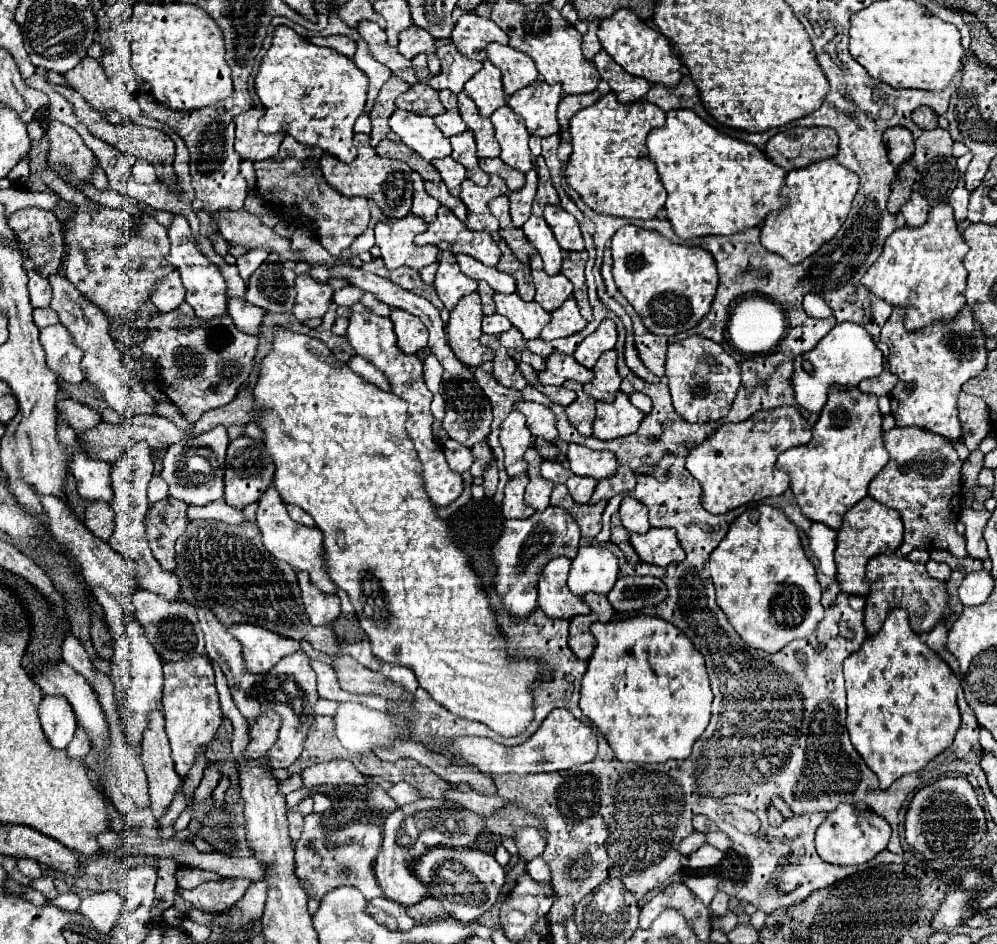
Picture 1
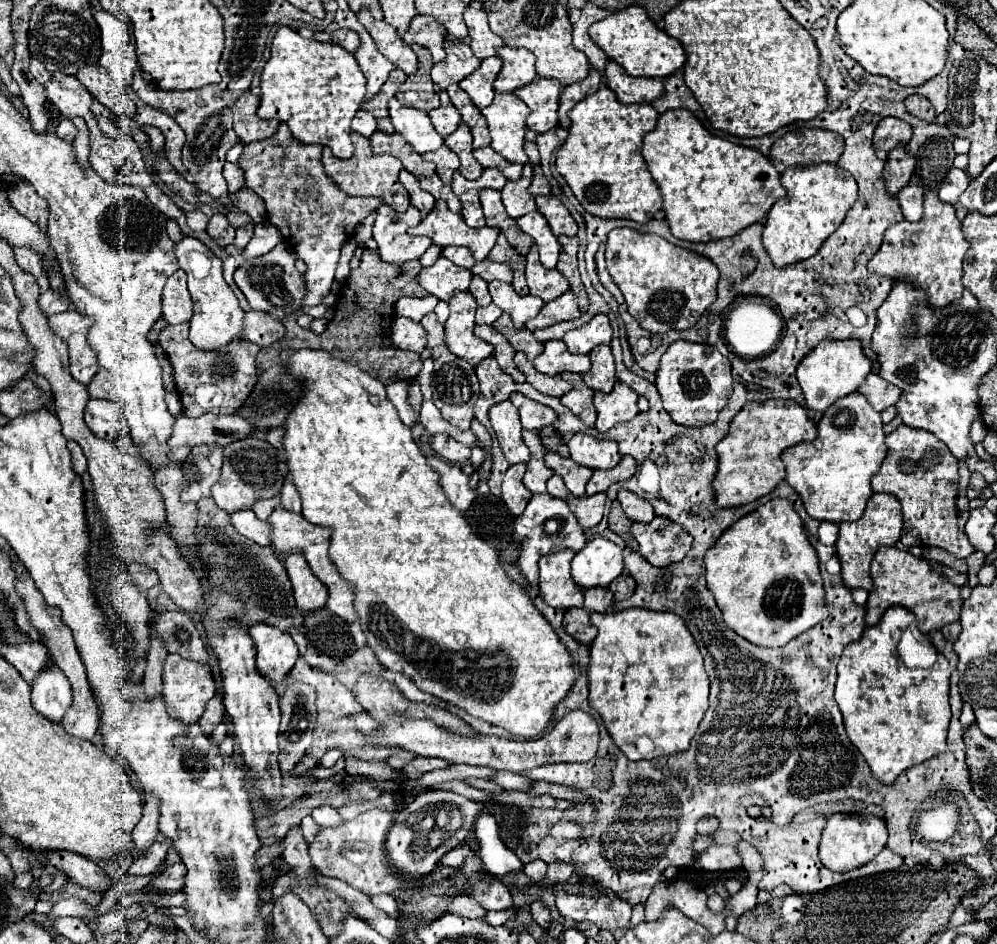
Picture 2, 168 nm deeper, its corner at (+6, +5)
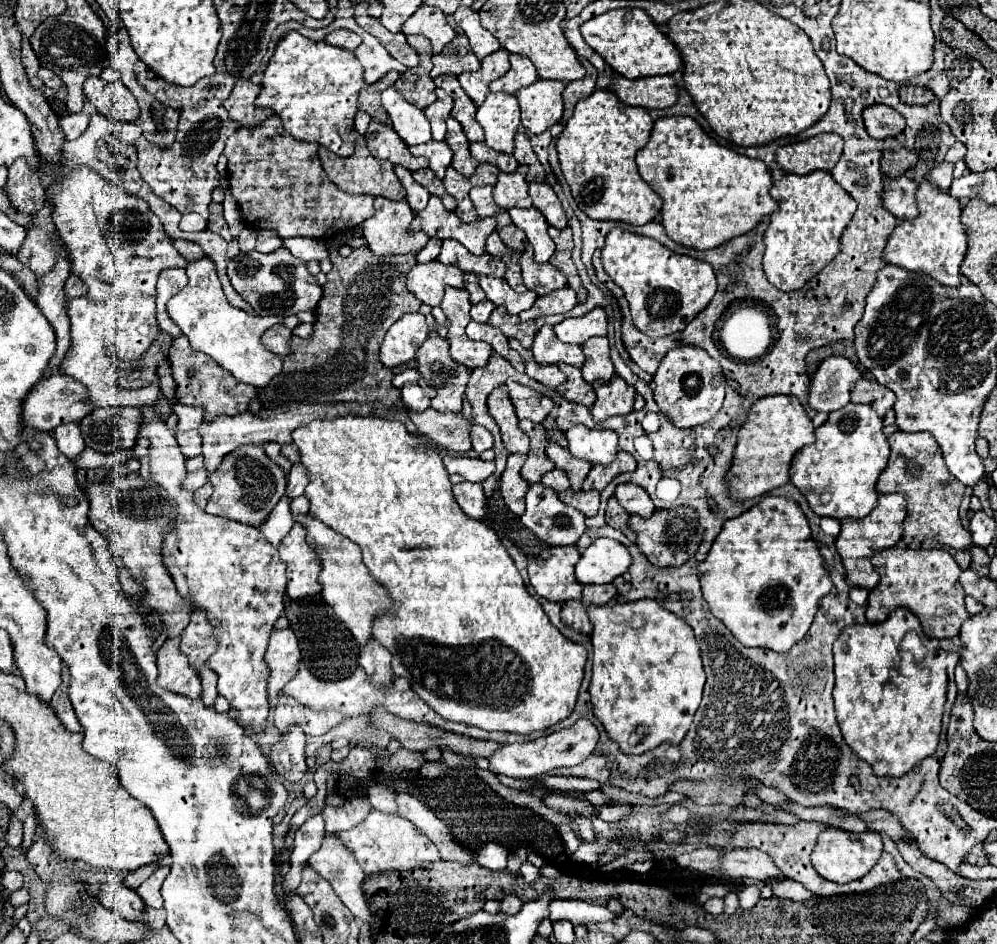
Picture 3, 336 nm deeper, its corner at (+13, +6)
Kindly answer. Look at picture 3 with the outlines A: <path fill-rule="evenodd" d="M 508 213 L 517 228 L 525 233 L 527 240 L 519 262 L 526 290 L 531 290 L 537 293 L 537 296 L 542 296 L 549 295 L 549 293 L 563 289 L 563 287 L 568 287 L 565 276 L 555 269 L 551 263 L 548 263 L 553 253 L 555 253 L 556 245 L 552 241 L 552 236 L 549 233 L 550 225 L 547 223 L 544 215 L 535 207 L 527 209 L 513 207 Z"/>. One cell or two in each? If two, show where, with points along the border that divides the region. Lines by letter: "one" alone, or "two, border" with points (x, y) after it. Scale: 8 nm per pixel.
A: two, border (527, 243), (532, 247), (533, 257), (536, 260), (547, 262)

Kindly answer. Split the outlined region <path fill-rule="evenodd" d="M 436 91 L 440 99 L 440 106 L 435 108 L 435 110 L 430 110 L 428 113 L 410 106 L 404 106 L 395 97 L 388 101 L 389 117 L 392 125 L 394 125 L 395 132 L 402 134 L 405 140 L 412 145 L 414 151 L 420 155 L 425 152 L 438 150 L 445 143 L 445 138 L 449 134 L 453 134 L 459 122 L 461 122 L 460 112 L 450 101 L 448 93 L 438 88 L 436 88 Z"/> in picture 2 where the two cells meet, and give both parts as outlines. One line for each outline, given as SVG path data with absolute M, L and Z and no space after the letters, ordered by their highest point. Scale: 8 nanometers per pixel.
M436 88L436 91L440 99L440 106L435 108L435 110L430 110L428 116L434 128L442 135L442 139L445 139L457 129L459 122L461 122L461 116L460 112L450 101L448 93L438 88Z
M393 97L388 101L388 111L395 132L402 134L418 154L438 150L445 143L423 110L404 106Z

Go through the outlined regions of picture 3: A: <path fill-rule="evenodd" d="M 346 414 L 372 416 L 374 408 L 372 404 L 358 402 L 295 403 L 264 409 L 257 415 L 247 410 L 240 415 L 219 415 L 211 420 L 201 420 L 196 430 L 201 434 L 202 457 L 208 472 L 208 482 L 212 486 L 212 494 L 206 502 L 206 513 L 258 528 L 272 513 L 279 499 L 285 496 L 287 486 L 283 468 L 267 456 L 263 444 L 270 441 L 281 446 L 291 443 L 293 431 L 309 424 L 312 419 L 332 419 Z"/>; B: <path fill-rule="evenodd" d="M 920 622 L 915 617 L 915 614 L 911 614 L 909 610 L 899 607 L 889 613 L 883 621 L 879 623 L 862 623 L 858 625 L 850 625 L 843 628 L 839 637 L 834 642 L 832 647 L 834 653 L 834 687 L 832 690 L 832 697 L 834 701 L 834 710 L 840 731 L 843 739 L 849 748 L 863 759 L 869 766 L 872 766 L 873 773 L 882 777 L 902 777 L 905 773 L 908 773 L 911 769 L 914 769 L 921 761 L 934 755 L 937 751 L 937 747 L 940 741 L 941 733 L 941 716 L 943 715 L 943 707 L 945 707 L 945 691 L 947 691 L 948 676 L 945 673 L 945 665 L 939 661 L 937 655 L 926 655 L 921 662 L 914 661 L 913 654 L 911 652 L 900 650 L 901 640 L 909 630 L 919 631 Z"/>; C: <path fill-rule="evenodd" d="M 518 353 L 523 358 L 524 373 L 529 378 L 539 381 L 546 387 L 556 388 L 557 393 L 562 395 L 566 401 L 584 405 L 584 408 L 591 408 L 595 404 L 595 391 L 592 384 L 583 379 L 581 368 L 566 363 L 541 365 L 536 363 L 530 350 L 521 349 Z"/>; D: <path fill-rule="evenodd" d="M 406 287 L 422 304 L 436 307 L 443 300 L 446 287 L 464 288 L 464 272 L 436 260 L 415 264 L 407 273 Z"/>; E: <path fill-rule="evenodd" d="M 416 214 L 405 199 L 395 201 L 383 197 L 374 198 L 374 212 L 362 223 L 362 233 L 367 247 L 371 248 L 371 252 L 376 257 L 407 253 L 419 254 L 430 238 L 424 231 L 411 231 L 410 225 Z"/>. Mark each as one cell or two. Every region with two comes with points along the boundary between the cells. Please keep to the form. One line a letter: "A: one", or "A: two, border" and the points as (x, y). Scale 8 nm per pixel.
A: two, border (262, 444), (241, 444), (226, 454), (219, 461), (215, 469), (208, 472)
B: one
C: two, border (558, 364), (557, 367), (565, 376), (565, 380), (555, 387)
D: one
E: one

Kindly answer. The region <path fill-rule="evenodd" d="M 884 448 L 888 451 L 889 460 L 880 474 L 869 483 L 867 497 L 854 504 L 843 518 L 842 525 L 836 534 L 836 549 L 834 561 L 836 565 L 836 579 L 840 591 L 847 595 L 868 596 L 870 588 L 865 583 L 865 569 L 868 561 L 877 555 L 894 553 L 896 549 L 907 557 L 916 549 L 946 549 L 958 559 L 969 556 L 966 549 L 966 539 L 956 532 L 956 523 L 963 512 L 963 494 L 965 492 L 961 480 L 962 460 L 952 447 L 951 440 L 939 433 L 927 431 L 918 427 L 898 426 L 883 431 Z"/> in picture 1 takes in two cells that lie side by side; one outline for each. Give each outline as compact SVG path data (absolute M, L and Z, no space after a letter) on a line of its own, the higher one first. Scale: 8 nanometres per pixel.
M895 426L883 431L882 437L889 460L869 483L867 496L900 513L904 526L899 548L902 555L907 557L916 549L946 549L958 559L965 559L969 556L966 539L956 532L955 527L964 509L962 496L965 489L960 473L963 462L951 440L913 426Z
M864 497L854 504L843 518L842 525L836 534L836 549L834 561L836 565L836 579L840 591L847 595L868 596L870 588L865 583L865 569L868 561L877 555L894 553L900 548L903 539L904 526L900 513L887 505L876 501L873 497Z

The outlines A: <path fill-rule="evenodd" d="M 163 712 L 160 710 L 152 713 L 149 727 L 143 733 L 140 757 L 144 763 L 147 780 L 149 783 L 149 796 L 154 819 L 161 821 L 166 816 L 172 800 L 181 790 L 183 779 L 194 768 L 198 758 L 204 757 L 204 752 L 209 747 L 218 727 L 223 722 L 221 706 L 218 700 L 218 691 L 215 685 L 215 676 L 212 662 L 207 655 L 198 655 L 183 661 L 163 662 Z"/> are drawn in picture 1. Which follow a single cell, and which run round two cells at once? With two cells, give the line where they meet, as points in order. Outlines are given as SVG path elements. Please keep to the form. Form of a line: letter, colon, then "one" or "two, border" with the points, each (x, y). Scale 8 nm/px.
A: two, border (163, 712), (164, 732), (170, 755), (175, 772), (182, 779)

